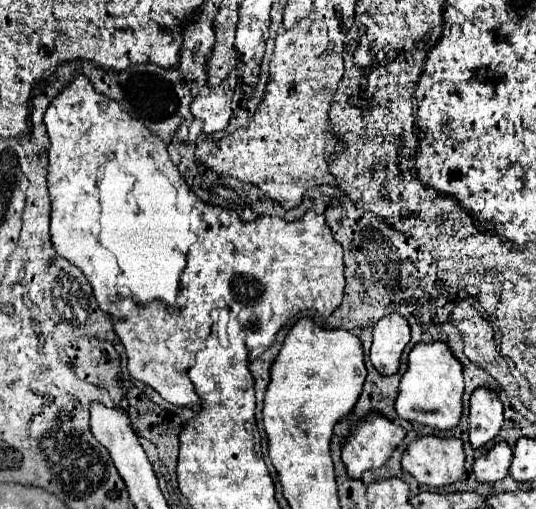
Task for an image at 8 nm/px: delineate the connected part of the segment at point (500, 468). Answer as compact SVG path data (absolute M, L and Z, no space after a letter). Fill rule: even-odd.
M498 441L486 455L476 459L474 477L482 483L496 483L508 475L512 449L506 441Z

